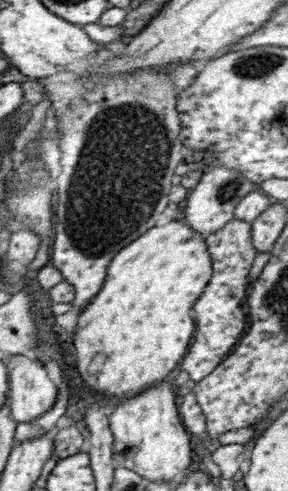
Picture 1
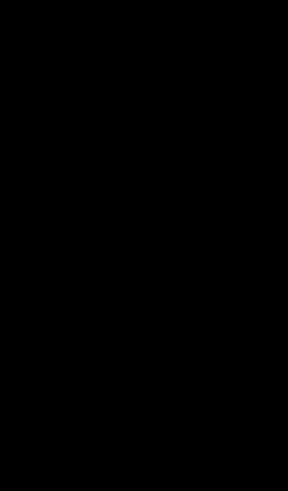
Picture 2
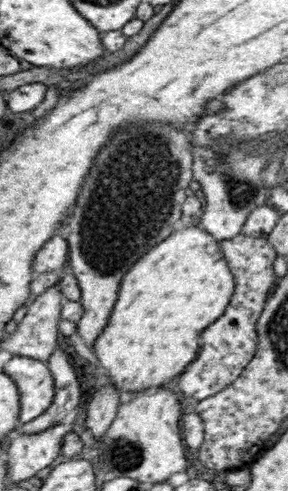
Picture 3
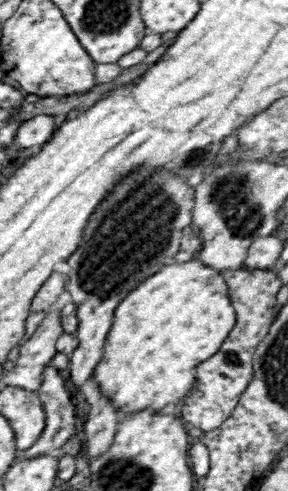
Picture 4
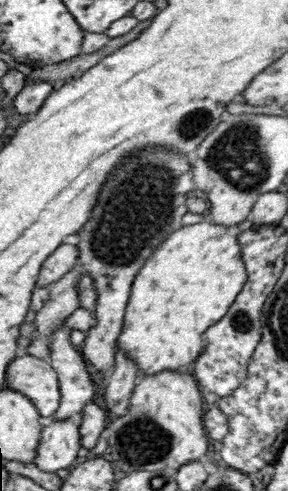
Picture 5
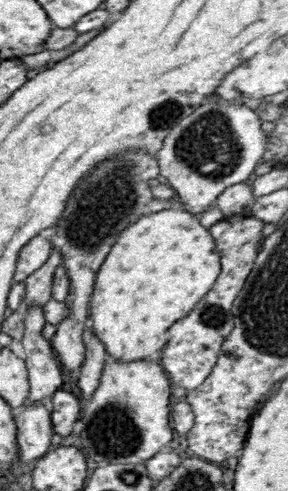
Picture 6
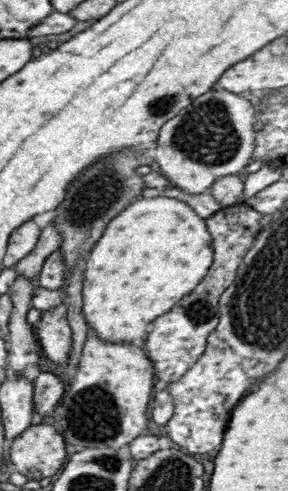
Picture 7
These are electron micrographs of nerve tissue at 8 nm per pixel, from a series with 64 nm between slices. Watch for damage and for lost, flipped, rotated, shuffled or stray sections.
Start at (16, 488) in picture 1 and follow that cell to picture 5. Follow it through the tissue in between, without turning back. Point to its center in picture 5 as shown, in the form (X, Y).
(60, 444)

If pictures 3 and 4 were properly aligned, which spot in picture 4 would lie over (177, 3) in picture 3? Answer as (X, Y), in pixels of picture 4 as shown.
(188, 32)

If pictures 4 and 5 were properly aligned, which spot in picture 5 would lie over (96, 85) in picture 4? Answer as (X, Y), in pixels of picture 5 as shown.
(91, 55)

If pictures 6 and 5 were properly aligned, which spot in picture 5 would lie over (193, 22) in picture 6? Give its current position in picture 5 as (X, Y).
(219, 27)

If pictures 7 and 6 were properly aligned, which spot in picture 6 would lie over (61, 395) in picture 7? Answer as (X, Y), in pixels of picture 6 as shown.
(77, 410)

